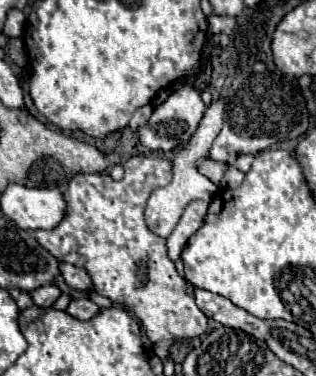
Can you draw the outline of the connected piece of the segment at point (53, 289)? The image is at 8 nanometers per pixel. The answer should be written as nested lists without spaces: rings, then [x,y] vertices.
[[[46,284],[46,286],[40,286],[40,288],[32,290],[30,294],[32,294],[32,300],[34,300],[36,306],[40,306],[40,308],[50,308],[50,306],[54,306],[54,302],[58,300],[60,288],[58,288],[56,284]]]

